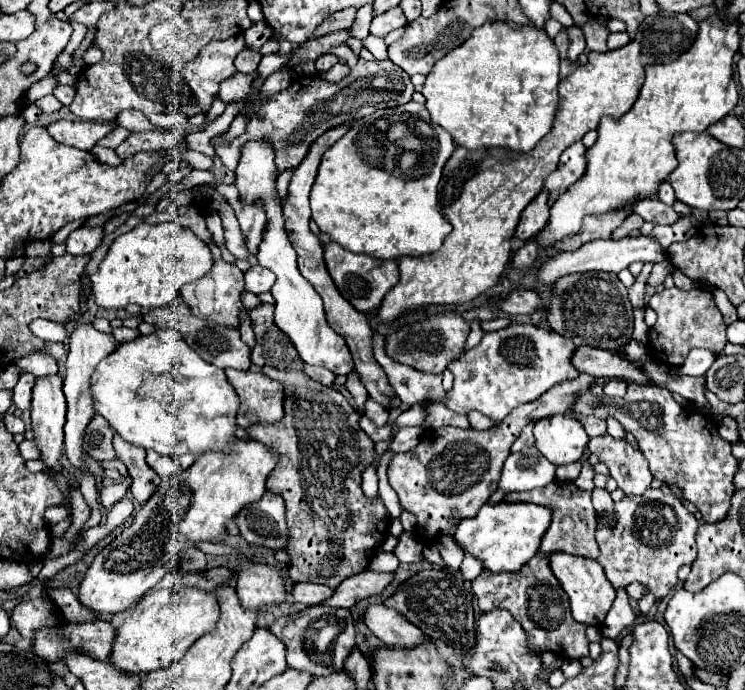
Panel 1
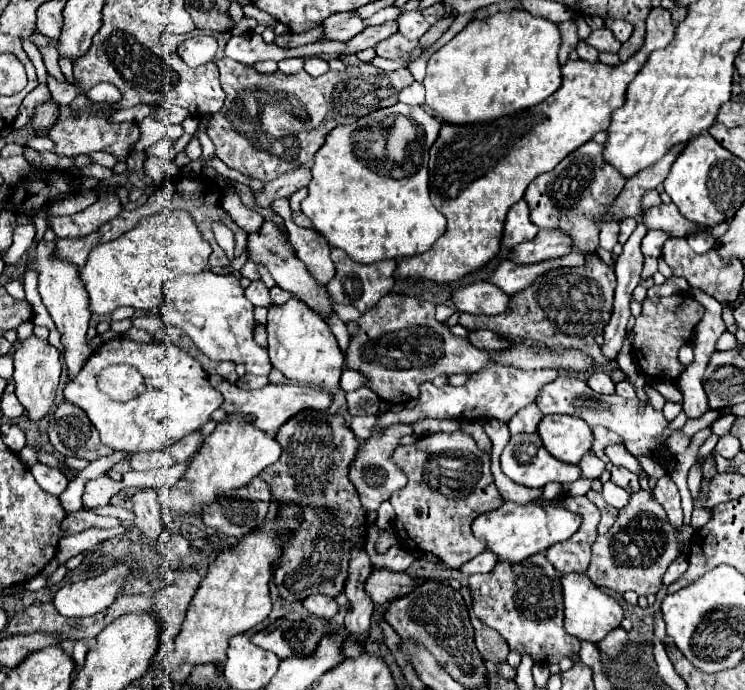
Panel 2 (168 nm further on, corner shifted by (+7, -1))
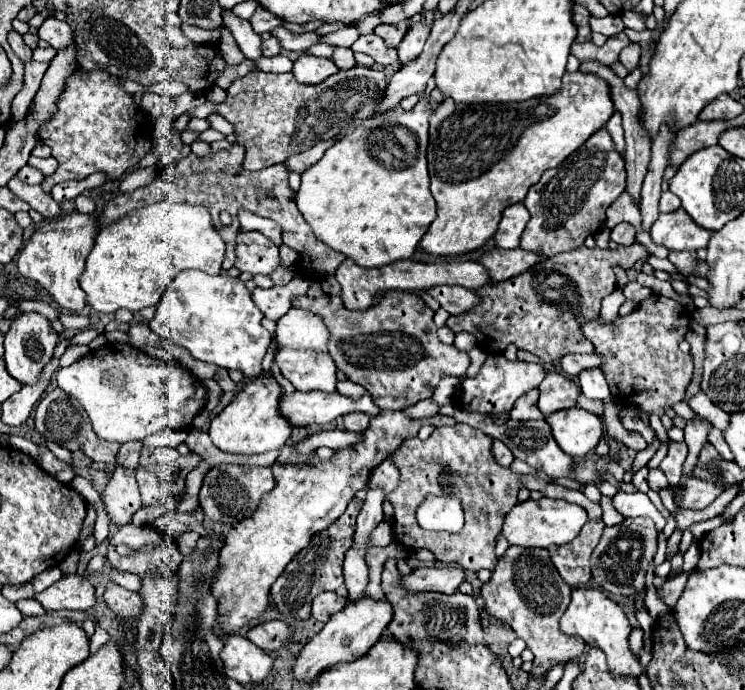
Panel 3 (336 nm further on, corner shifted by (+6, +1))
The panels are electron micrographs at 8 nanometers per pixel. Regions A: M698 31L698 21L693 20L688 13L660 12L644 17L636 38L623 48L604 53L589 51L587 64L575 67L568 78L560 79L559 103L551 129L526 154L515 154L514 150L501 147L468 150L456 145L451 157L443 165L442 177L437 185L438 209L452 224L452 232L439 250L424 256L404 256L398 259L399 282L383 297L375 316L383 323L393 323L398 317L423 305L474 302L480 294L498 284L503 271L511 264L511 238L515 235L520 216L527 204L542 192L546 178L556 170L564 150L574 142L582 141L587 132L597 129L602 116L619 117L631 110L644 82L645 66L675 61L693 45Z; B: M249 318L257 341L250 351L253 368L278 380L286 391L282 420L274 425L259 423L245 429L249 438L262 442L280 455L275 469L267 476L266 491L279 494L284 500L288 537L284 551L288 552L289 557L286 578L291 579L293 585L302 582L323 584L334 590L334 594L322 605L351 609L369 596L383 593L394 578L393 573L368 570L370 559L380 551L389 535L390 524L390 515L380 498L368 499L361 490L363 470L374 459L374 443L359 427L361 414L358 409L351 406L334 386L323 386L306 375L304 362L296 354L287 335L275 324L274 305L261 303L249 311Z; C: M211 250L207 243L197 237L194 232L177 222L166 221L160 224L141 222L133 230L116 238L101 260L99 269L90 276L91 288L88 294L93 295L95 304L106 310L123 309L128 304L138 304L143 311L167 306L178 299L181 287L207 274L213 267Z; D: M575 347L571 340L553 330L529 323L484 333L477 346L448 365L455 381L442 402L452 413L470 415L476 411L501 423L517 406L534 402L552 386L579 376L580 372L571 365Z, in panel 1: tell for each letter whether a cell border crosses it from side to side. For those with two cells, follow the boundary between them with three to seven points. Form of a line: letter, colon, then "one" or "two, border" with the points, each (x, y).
A: one
B: two, border (367, 570), (364, 569), (347, 577), (334, 590)
C: one
D: one

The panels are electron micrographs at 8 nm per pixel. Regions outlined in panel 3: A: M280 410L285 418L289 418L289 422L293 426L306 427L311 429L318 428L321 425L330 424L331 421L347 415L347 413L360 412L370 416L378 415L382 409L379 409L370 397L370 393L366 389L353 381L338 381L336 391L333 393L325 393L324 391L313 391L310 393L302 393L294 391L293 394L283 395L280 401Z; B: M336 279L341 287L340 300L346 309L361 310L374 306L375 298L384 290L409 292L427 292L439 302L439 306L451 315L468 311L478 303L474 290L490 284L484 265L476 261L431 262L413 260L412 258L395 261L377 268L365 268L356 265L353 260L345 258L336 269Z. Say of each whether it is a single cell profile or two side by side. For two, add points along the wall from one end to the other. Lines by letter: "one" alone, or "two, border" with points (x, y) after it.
A: two, border (336, 390), (352, 398), (356, 398), (366, 392)
B: two, border (473, 290), (456, 284), (435, 284), (425, 291)

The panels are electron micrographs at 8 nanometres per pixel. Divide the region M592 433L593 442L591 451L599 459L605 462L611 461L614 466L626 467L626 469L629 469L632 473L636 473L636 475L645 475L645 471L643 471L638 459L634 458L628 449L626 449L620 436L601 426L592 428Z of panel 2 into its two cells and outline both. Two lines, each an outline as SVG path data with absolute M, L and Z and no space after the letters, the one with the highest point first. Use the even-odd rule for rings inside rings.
M596 426L592 428L593 442L591 451L597 455L599 459L607 462L607 456L604 453L604 448L612 444L623 444L623 440L616 433L609 431L606 427Z
M612 444L605 447L604 453L607 456L607 460L611 461L614 466L626 467L626 469L639 476L645 475L645 471L643 471L638 459L634 458L623 444Z

